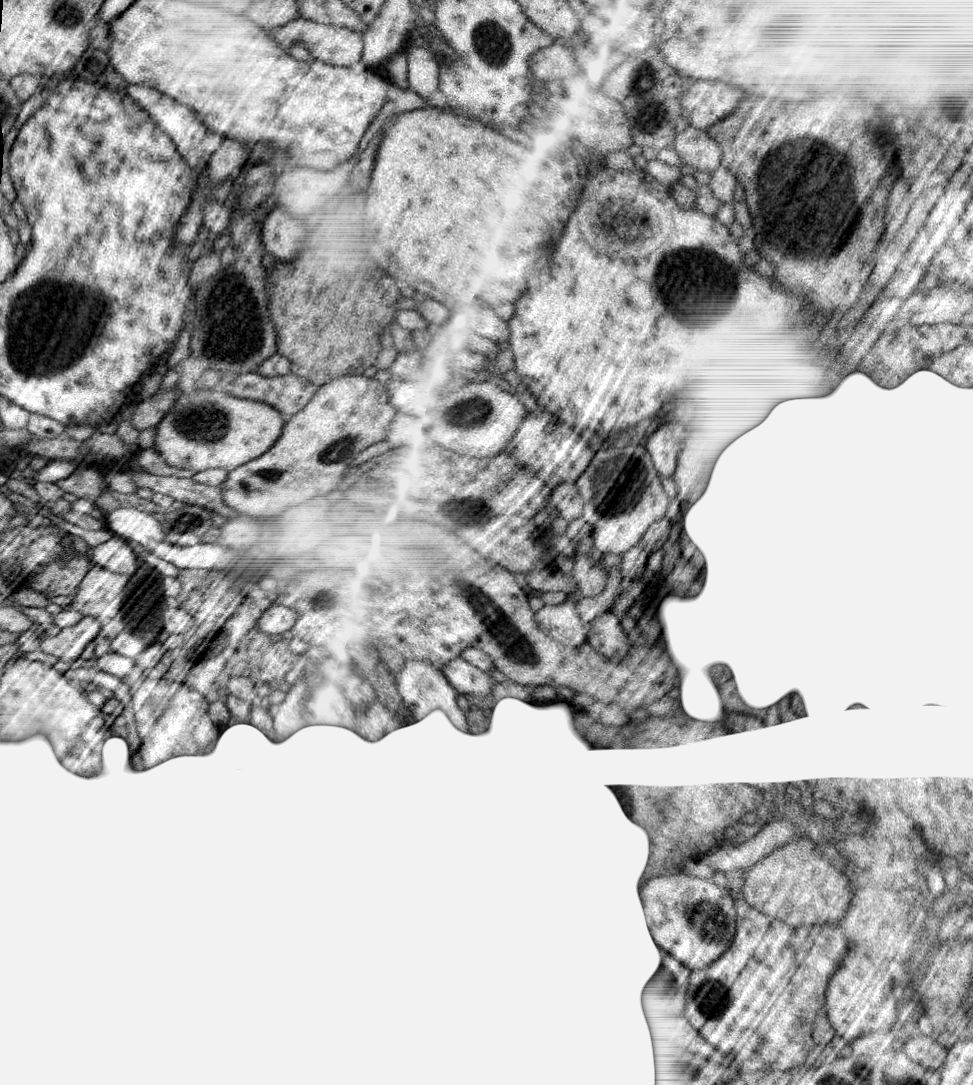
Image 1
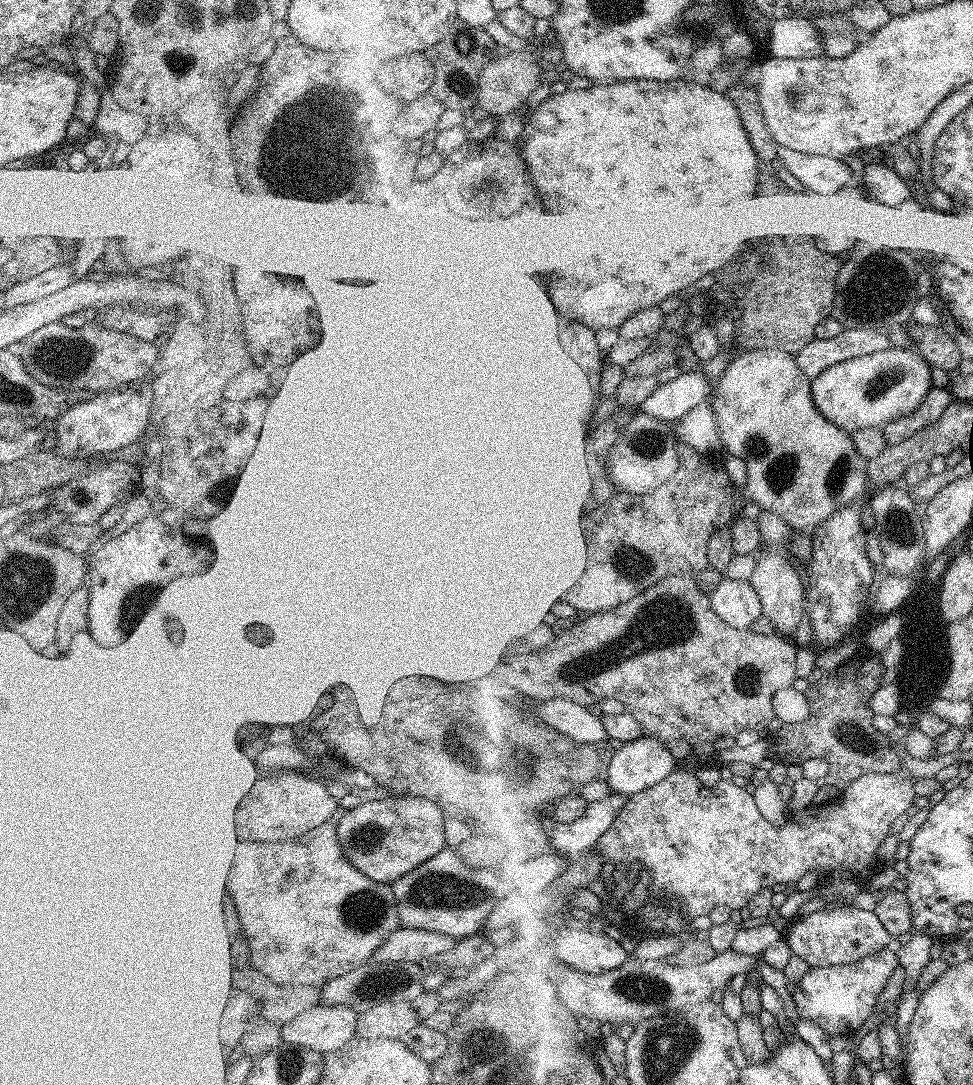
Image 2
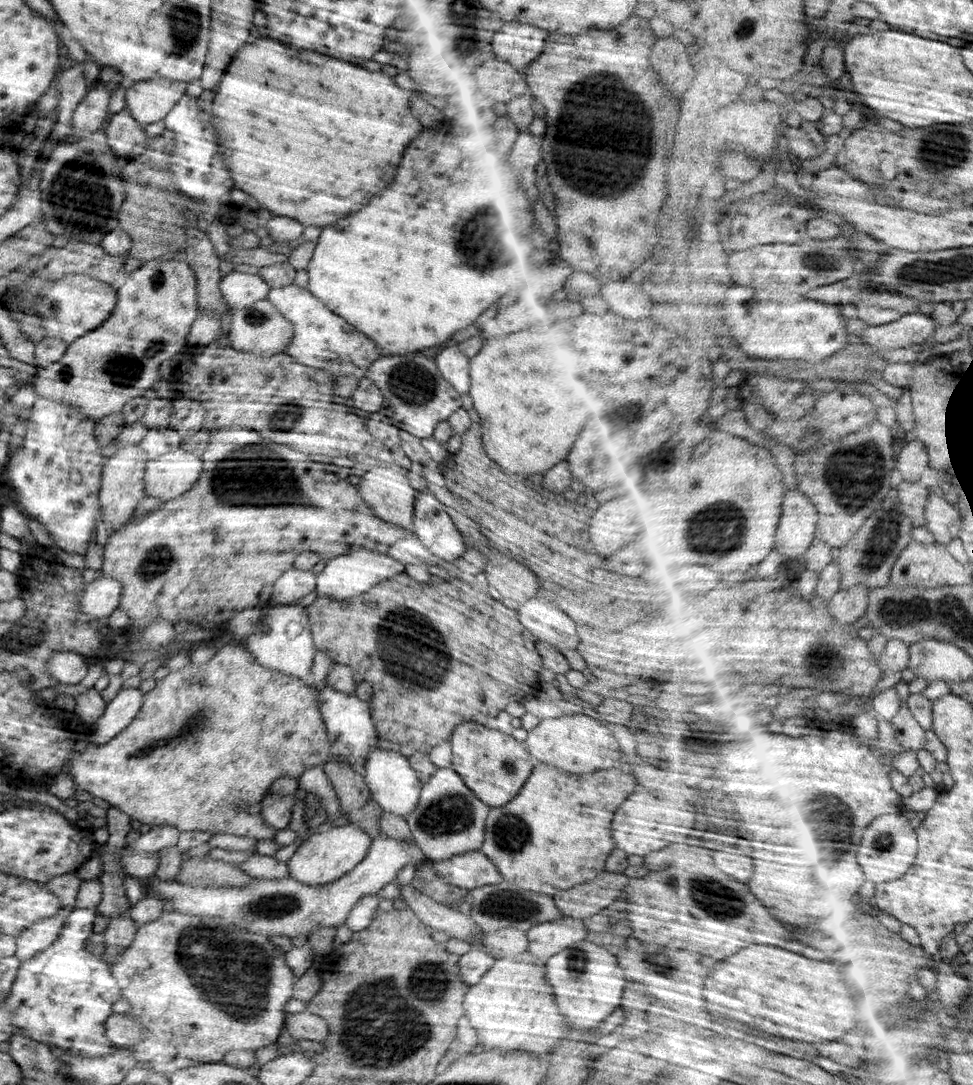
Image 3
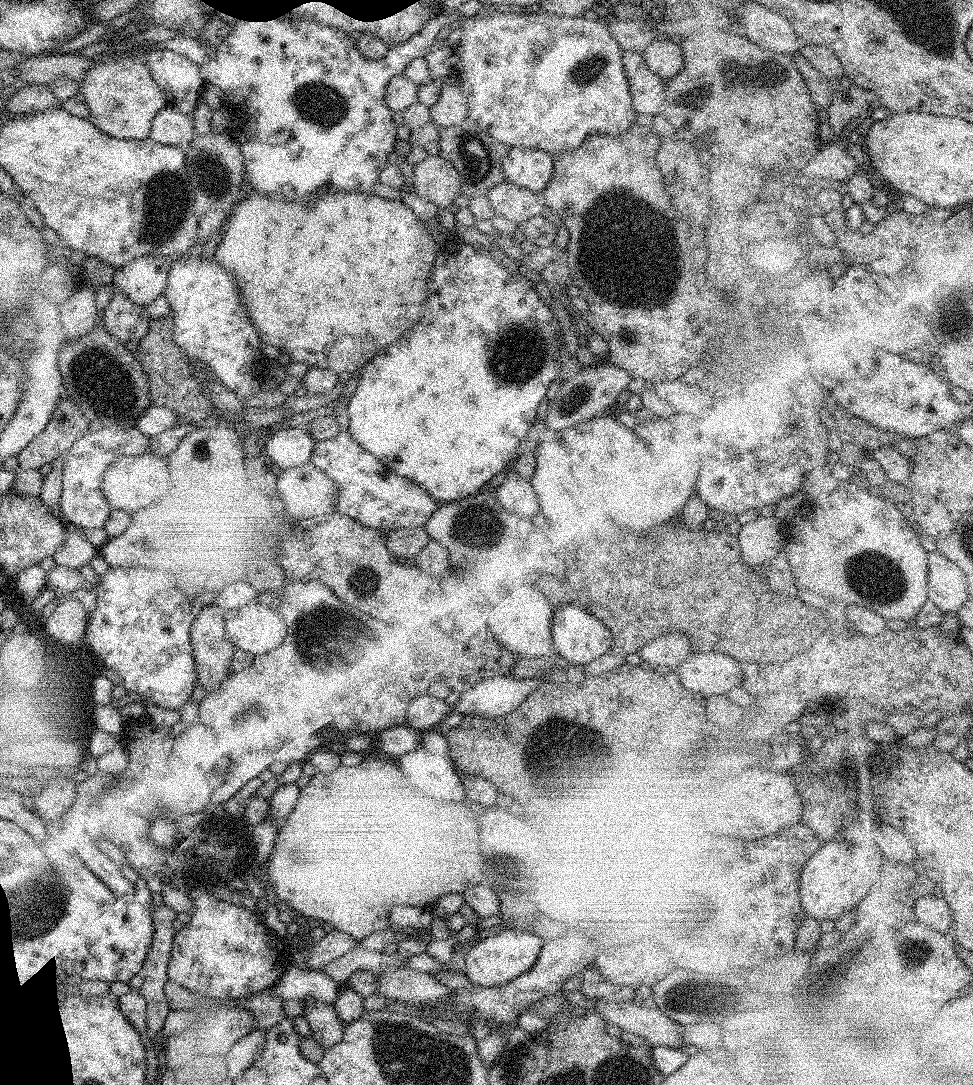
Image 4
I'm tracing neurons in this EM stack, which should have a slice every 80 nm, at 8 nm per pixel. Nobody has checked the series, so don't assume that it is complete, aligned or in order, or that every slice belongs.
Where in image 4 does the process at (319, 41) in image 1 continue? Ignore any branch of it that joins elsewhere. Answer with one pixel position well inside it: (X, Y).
(169, 127)

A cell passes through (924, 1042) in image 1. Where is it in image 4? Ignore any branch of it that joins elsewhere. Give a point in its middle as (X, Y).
(936, 913)

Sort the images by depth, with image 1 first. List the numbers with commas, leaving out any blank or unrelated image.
1, 2, 3, 4

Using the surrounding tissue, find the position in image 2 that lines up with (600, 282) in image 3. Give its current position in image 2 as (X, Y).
(278, 370)

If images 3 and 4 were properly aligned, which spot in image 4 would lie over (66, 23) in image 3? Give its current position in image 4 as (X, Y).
(47, 217)

